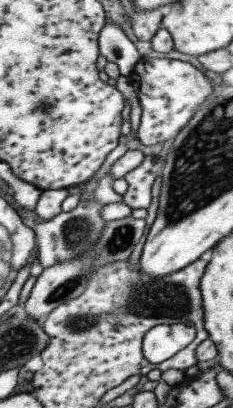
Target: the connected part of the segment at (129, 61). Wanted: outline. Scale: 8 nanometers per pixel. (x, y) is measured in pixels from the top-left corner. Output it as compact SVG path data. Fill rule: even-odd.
M107 22L98 32L98 55L103 56L106 62L117 65L119 74L127 77L141 57L135 46L115 23Z

